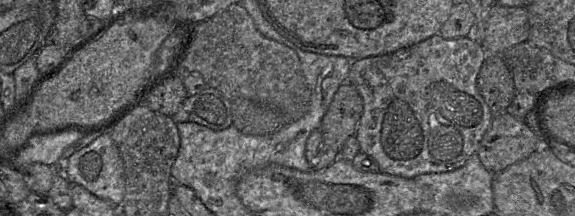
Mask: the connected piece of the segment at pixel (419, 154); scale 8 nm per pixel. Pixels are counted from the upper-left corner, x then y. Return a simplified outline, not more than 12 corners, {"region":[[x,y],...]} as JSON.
{"region":[[474,36],[353,60],[380,172],[449,172],[494,115]]}

